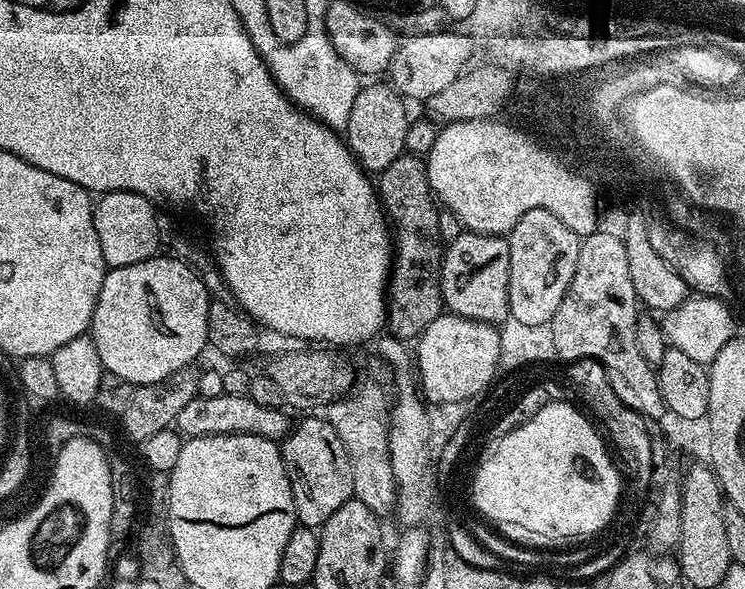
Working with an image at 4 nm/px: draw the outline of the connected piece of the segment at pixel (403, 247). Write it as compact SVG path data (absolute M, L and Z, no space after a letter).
M411 154L394 158L394 162L390 162L390 166L386 166L386 170L378 174L378 195L380 203L384 205L385 217L392 227L394 241L394 259L386 293L386 328L397 340L412 342L424 333L426 326L430 326L434 318L445 311L440 285L440 267L444 261L445 245L441 244L438 234L440 208L436 197L432 195L425 161Z

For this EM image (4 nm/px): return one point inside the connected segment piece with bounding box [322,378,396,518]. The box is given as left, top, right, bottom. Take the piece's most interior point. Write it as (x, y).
(360, 417)

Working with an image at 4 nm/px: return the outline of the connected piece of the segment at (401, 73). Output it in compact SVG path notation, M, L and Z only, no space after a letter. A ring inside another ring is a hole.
M446 31L408 36L399 41L387 75L390 77L392 87L409 101L427 102L431 96L438 94L438 90L450 86L450 82L457 80L465 71L464 63L468 60L468 40L464 36Z

